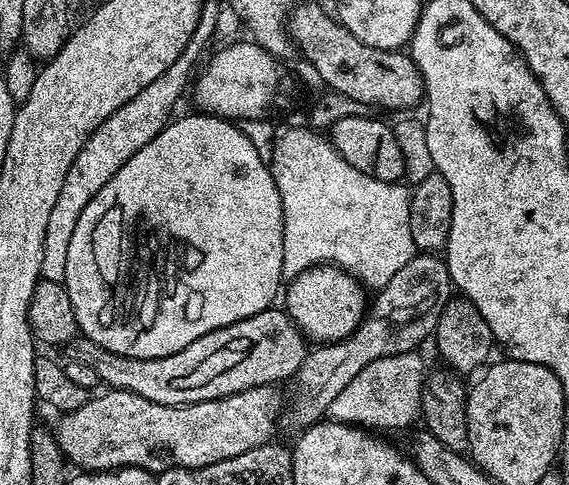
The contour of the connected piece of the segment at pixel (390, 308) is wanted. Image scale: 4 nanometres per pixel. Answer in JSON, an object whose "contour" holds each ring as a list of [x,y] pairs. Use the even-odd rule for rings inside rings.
{"contour":[[[420,252],[411,257],[409,263],[385,287],[374,294],[369,305],[369,312],[365,320],[351,336],[344,341],[333,341],[320,344],[308,352],[304,361],[293,376],[295,383],[295,410],[291,413],[291,425],[295,431],[302,431],[309,425],[314,425],[316,421],[324,420],[328,416],[328,409],[333,399],[337,398],[349,381],[360,374],[369,363],[382,356],[401,355],[403,352],[416,352],[423,340],[430,338],[434,334],[437,323],[441,319],[441,311],[446,307],[447,302],[452,300],[453,286],[449,275],[447,262],[438,254],[430,252]]]}

